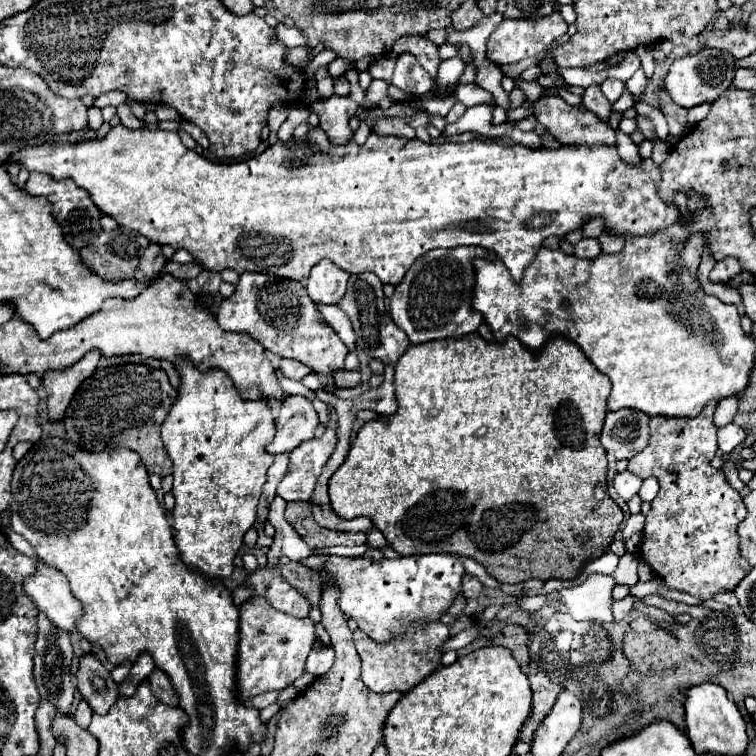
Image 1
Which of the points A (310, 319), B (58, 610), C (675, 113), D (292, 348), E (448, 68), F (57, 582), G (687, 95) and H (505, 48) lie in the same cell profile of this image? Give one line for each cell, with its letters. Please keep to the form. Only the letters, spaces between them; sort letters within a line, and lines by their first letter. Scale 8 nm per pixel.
A D
B F
C
E
G
H

